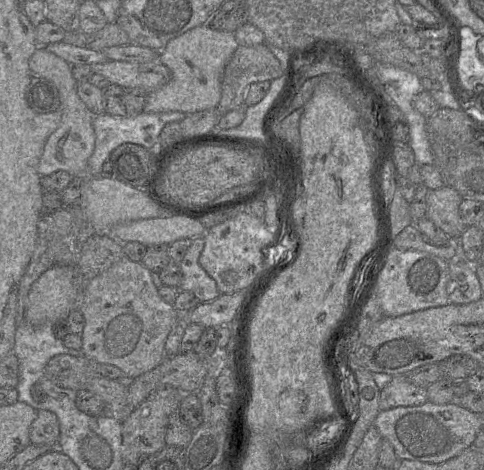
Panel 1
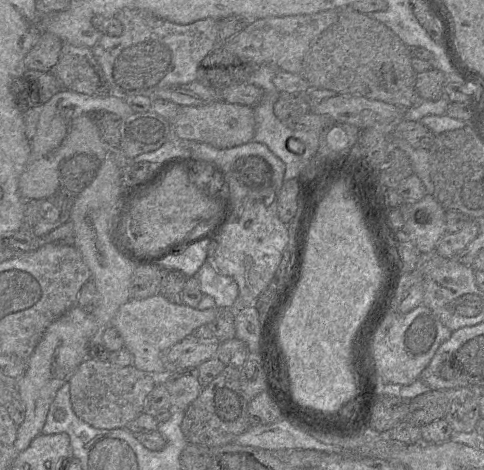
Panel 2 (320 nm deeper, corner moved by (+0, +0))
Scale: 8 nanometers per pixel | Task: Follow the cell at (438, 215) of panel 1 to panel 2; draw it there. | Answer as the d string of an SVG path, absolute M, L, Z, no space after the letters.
M429 194L416 202L405 202L399 209L405 237L421 255L434 253L438 242L446 233L446 210Z

